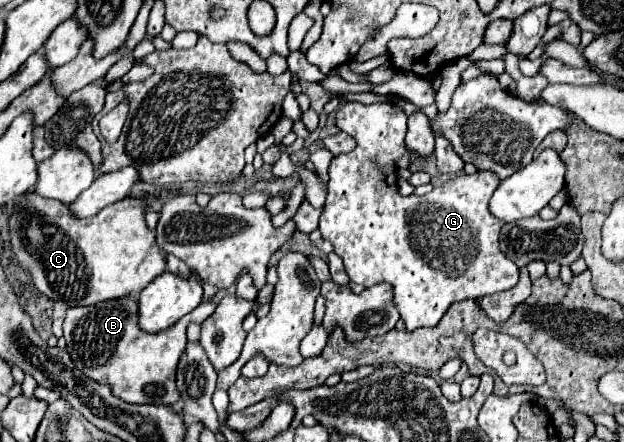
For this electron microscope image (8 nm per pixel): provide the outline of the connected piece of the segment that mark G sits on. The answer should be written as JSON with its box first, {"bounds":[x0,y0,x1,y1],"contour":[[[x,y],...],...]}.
{"bounds":[318,102,519,332],"contour":[[[347,102],[343,104],[336,112],[336,126],[340,131],[343,131],[349,136],[355,138],[357,142],[357,148],[349,154],[341,154],[341,156],[335,156],[333,162],[329,166],[329,182],[327,185],[328,192],[326,201],[324,204],[324,211],[319,219],[318,229],[325,240],[331,242],[334,247],[334,252],[345,262],[345,270],[351,278],[351,282],[357,282],[357,284],[363,284],[365,288],[377,284],[377,282],[389,282],[393,286],[393,292],[395,292],[395,304],[397,304],[397,310],[407,326],[407,332],[413,332],[417,328],[433,328],[439,324],[439,320],[443,318],[443,314],[449,310],[449,306],[453,302],[461,302],[461,300],[477,300],[481,296],[487,296],[487,294],[495,294],[495,292],[503,292],[503,290],[511,290],[517,282],[519,282],[519,268],[499,250],[499,230],[503,226],[501,220],[495,220],[495,216],[491,216],[491,212],[487,210],[487,204],[489,204],[489,198],[491,194],[495,192],[495,188],[499,186],[499,178],[493,174],[493,172],[477,172],[473,176],[457,176],[449,182],[445,182],[441,188],[435,188],[433,192],[417,198],[417,196],[401,196],[399,190],[397,190],[397,174],[395,174],[395,160],[401,158],[401,156],[411,156],[411,152],[407,152],[405,148],[405,122],[407,122],[407,116],[405,112],[395,106],[395,104],[389,104],[389,102],[381,102],[381,104],[371,104],[371,106],[365,106],[365,104],[359,104],[359,102]]]}

